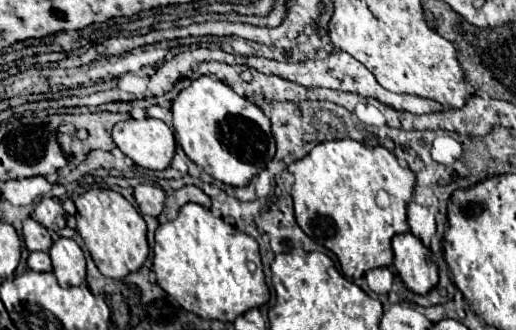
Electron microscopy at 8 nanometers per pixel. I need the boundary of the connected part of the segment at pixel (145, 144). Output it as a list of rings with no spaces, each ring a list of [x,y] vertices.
[[[155,118],[119,122],[113,126],[113,140],[125,156],[147,170],[165,170],[175,154],[171,128]]]

